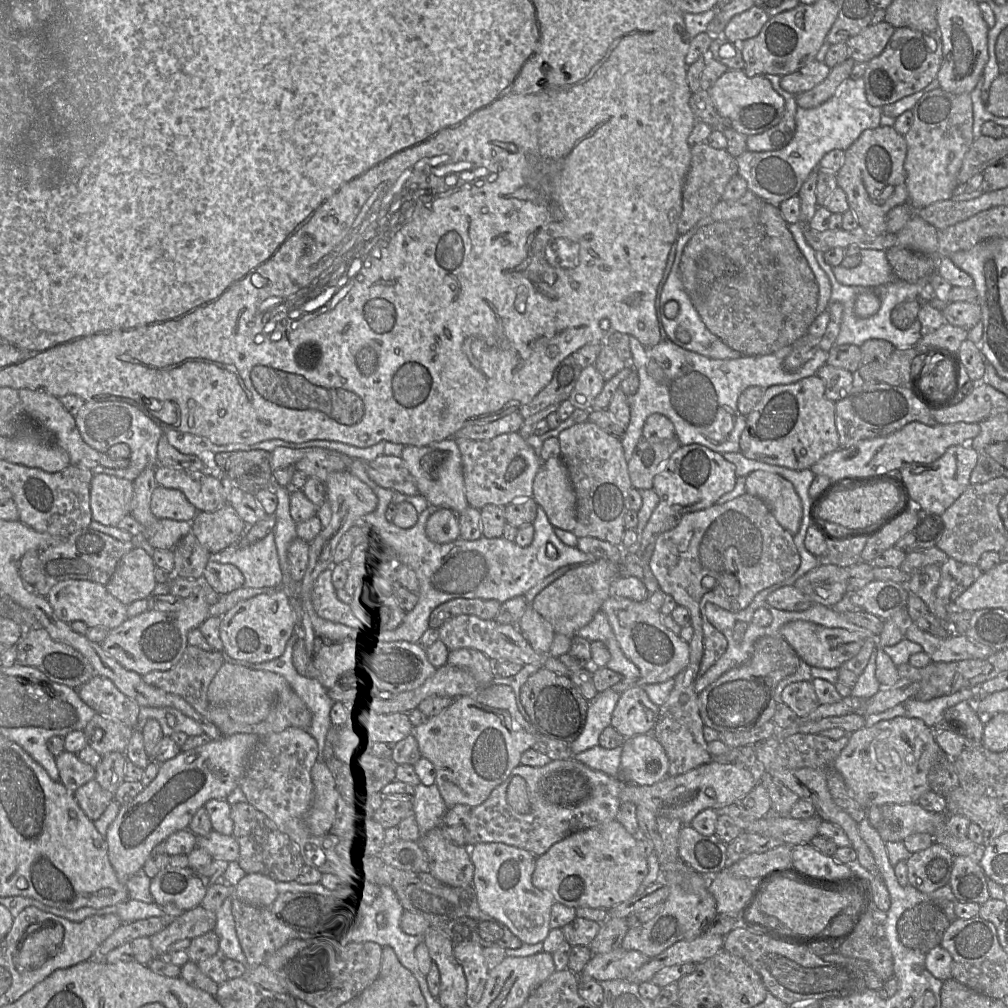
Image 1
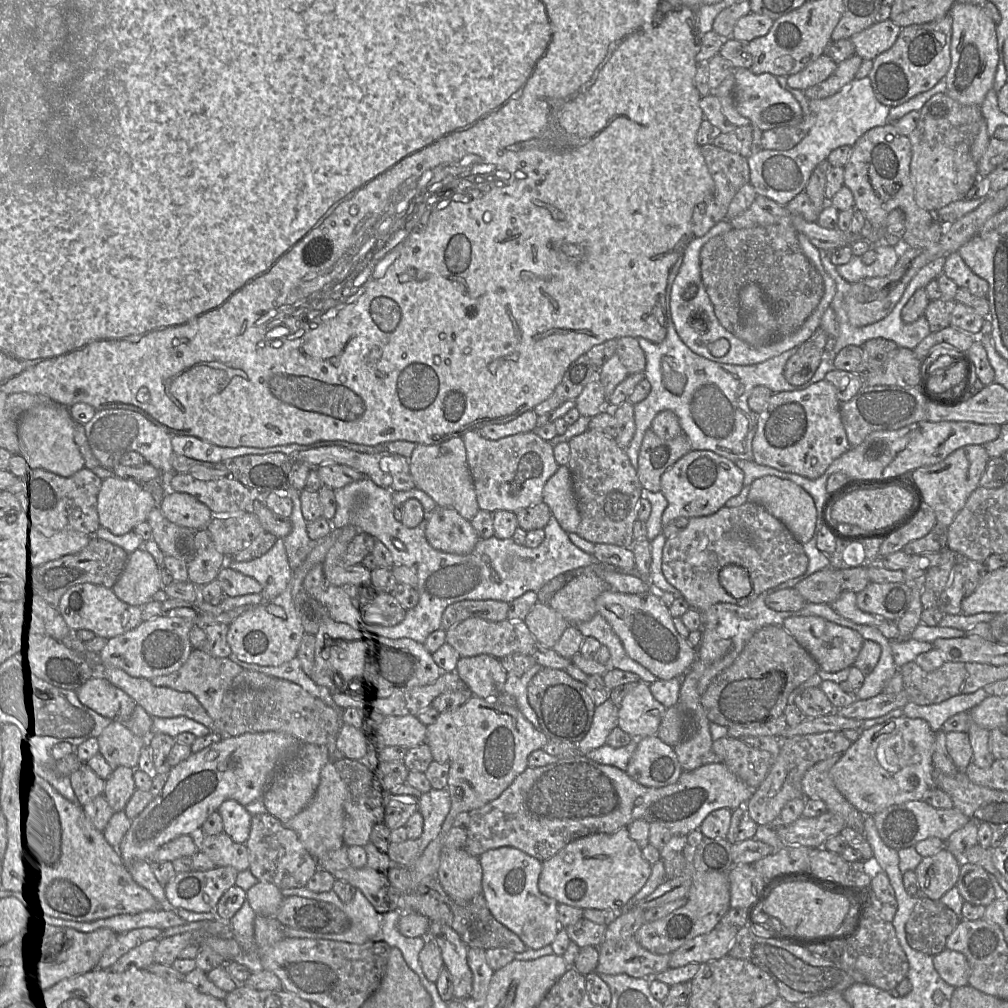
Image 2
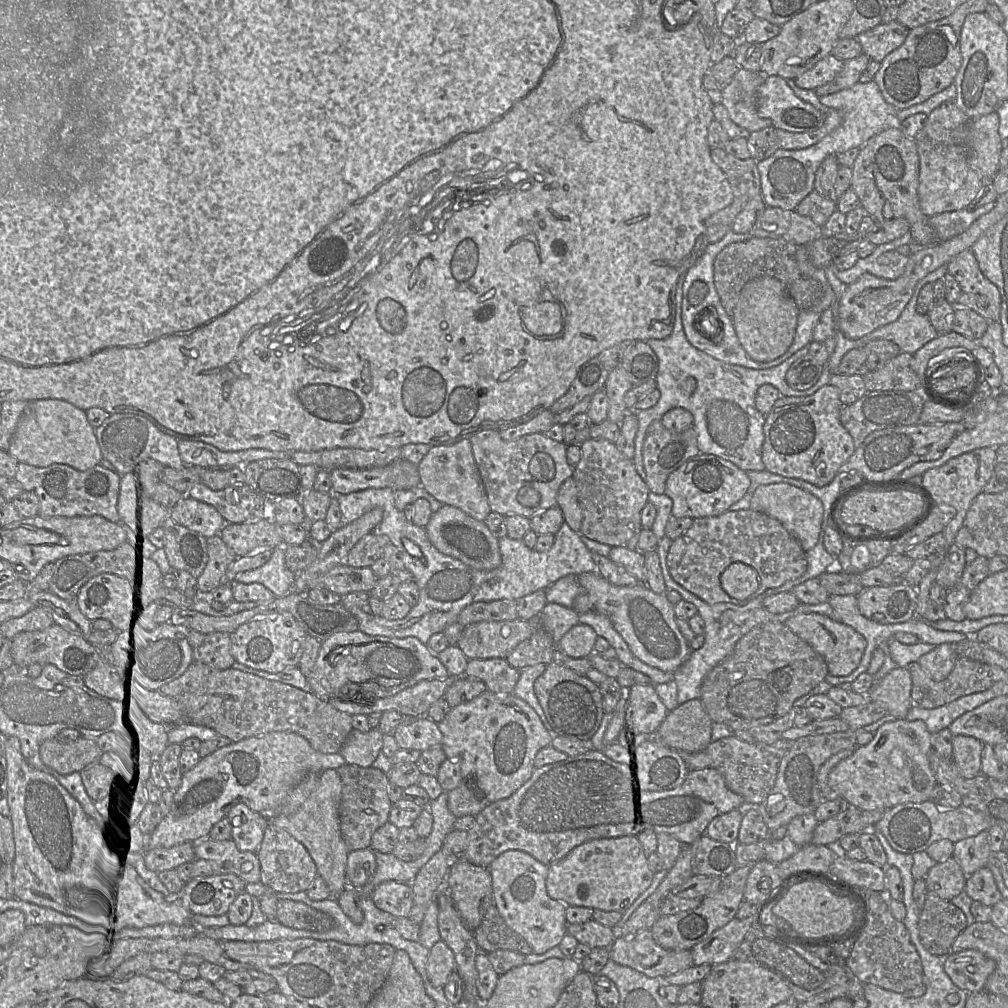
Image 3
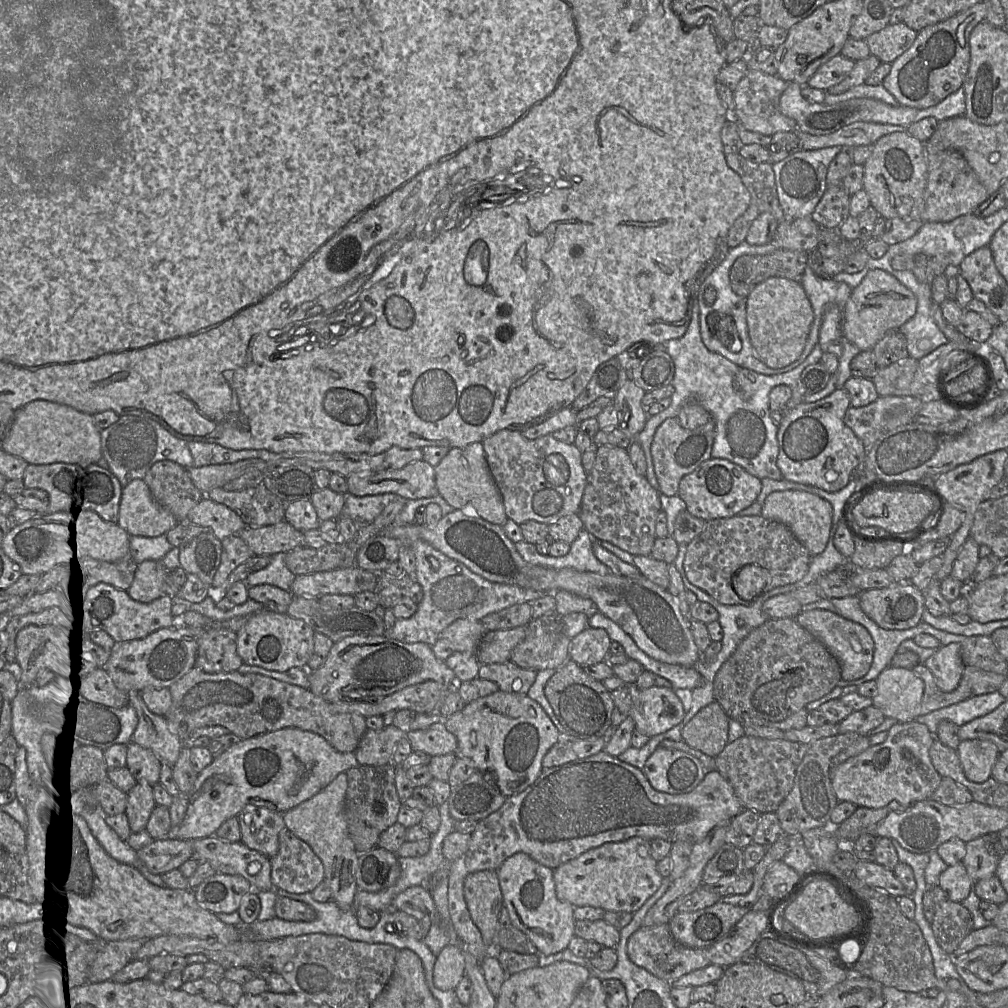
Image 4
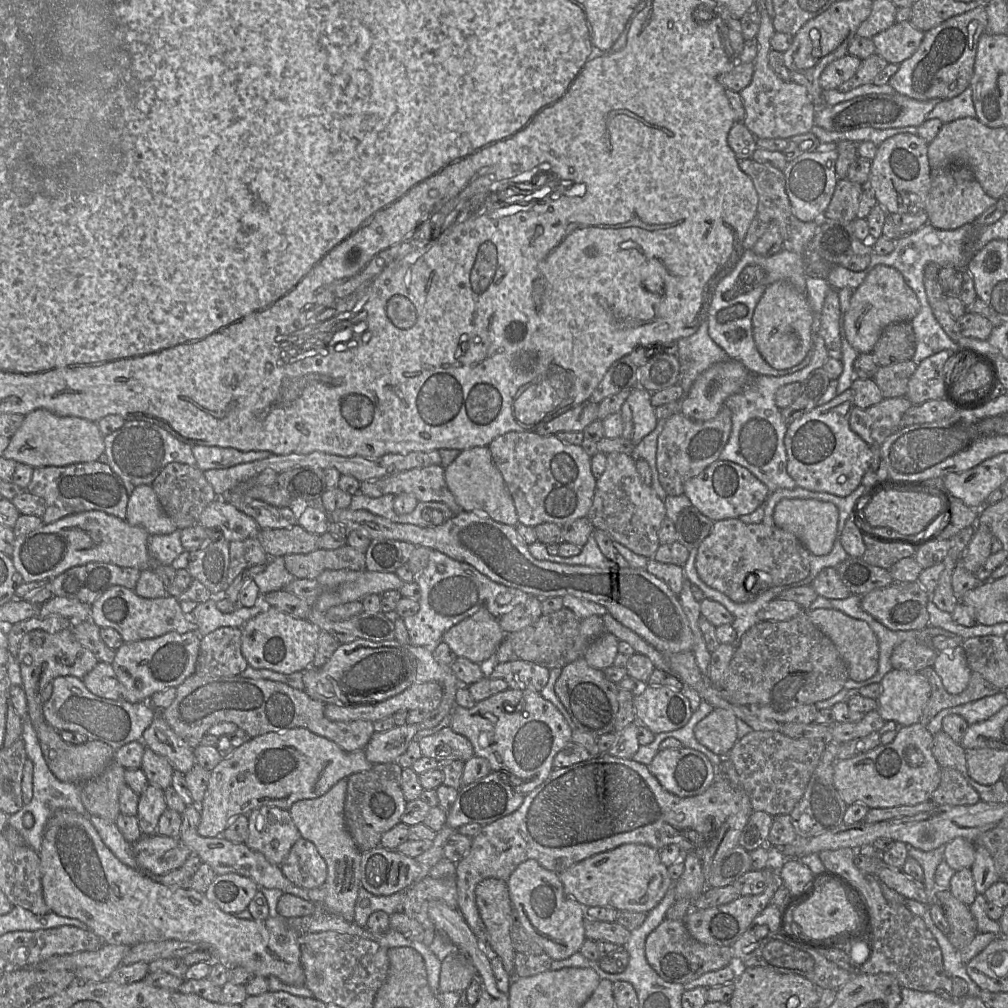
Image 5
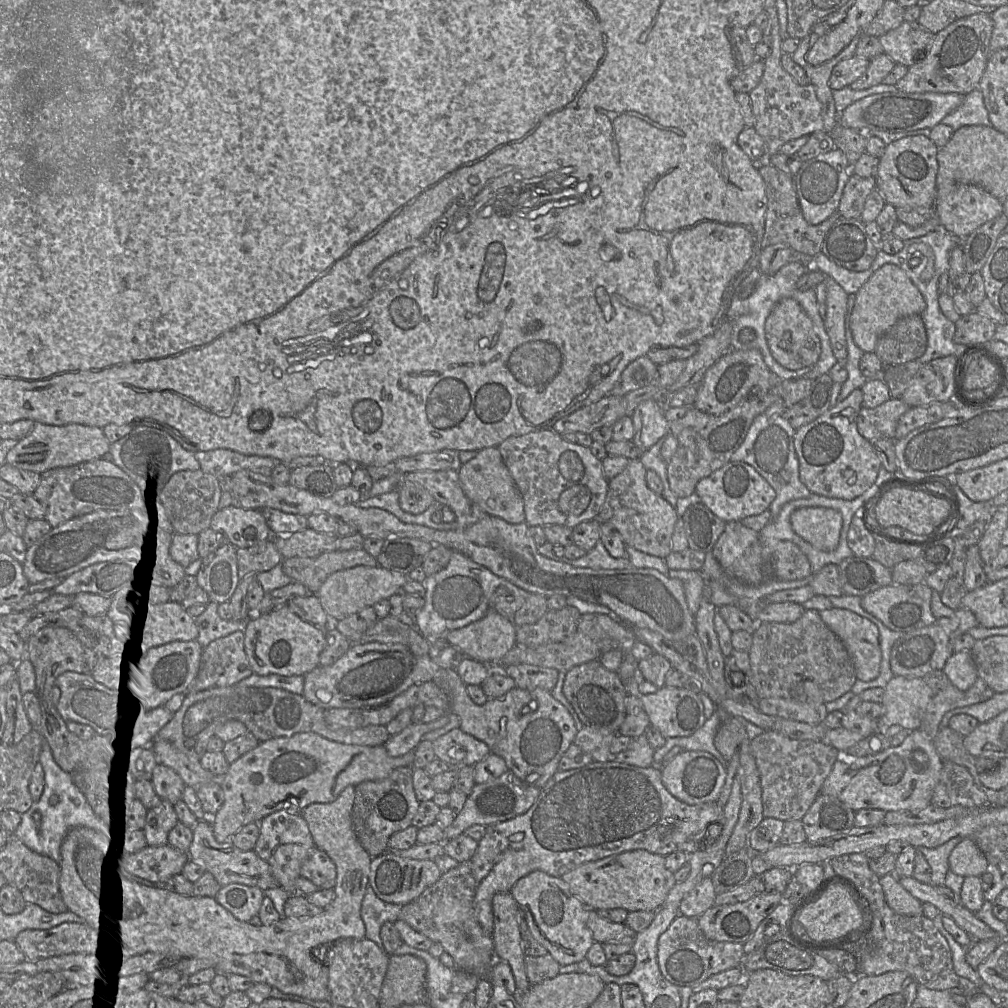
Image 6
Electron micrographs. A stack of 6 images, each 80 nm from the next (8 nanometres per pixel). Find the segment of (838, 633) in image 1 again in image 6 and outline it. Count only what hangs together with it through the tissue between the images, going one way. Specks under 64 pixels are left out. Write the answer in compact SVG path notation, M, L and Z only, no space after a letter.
M831 608L819 613L824 623L847 649L857 679L875 679L879 675L882 659L878 627L867 618L848 609Z

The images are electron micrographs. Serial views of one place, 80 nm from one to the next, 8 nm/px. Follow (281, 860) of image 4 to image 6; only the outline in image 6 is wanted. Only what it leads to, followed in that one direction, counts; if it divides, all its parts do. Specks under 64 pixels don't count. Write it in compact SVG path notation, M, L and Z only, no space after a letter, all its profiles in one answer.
M316 846L303 861L300 876L321 889L333 889L336 883L336 865L328 854Z

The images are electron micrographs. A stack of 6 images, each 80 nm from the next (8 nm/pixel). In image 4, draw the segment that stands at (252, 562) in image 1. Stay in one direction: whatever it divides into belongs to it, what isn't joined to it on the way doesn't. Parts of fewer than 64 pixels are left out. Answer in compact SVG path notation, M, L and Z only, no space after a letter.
M285 554L272 555L265 568L248 575L246 584L249 587L268 584L289 591L295 575L285 565Z

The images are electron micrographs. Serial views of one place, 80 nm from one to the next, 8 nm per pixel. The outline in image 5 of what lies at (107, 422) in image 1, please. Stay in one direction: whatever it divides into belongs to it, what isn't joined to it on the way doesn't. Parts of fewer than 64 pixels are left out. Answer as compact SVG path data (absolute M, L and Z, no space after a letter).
M127 419L121 428L105 436L105 452L98 460L106 462L114 473L125 483L131 483L134 486L152 486L152 483L161 470L172 462L179 462L191 467L197 467L197 462L192 452L192 446L181 442L166 429L157 424L140 419Z

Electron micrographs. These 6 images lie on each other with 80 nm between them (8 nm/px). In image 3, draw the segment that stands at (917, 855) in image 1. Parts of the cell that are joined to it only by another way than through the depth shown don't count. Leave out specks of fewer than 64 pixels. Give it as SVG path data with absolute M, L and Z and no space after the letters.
M951 857L931 867L924 881L928 891L951 901L964 891L966 878L960 865Z

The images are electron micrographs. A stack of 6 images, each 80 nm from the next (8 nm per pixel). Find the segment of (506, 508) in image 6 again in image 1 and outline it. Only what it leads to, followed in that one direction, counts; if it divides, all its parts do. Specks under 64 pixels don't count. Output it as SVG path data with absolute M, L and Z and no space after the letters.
M454 437L435 441L425 446L404 446L401 456L416 481L419 494L436 507L447 507L459 514L469 503L465 496L461 453Z

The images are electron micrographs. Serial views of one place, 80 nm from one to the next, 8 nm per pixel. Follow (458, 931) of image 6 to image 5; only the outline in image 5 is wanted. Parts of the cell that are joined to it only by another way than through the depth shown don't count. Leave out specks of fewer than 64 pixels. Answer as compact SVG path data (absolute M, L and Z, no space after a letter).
M427 876L417 881L409 888L400 911L417 920L423 929L434 929L427 916L427 907L432 901L440 901L452 909L457 909L455 876L439 879Z

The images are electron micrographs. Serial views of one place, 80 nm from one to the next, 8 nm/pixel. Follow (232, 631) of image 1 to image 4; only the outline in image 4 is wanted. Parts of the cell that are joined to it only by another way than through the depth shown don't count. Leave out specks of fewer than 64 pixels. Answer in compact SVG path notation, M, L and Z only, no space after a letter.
M261 610L251 615L236 634L237 653L243 663L266 670L285 672L291 668L306 668L313 653L314 630L287 613Z

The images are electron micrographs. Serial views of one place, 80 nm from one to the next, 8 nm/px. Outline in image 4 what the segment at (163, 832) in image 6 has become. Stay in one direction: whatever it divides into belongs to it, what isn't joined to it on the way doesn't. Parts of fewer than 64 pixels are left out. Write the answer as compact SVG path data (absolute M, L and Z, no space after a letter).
M137 780L136 785L127 792L127 815L132 832L145 830L152 811L157 806L152 785L145 780Z

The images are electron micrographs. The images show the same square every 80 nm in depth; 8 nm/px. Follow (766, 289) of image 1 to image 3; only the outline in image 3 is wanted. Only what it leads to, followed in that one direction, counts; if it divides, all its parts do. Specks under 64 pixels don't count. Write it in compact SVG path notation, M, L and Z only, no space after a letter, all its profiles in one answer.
M751 237L746 241L734 242L726 246L715 258L714 283L721 304L731 319L734 308L745 284L760 277L774 277L780 280L795 301L799 314L818 306L824 297L821 283L804 275L797 262L797 245L782 238Z

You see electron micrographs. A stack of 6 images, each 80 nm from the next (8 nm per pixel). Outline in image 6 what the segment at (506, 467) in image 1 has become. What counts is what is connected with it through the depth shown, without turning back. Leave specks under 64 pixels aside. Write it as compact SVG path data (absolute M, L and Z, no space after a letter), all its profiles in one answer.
M540 430L508 437L497 448L522 495L525 523L529 526L558 524L574 528L597 518L606 499L609 479L604 475L601 460L592 454L589 447L567 442L553 430Z

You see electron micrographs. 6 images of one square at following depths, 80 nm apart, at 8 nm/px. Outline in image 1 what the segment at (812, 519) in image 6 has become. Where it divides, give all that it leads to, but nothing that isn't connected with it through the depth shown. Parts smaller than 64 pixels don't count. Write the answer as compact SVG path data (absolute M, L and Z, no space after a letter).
M766 471L751 472L745 478L746 492L763 500L779 524L792 535L798 533L803 507L793 484Z

